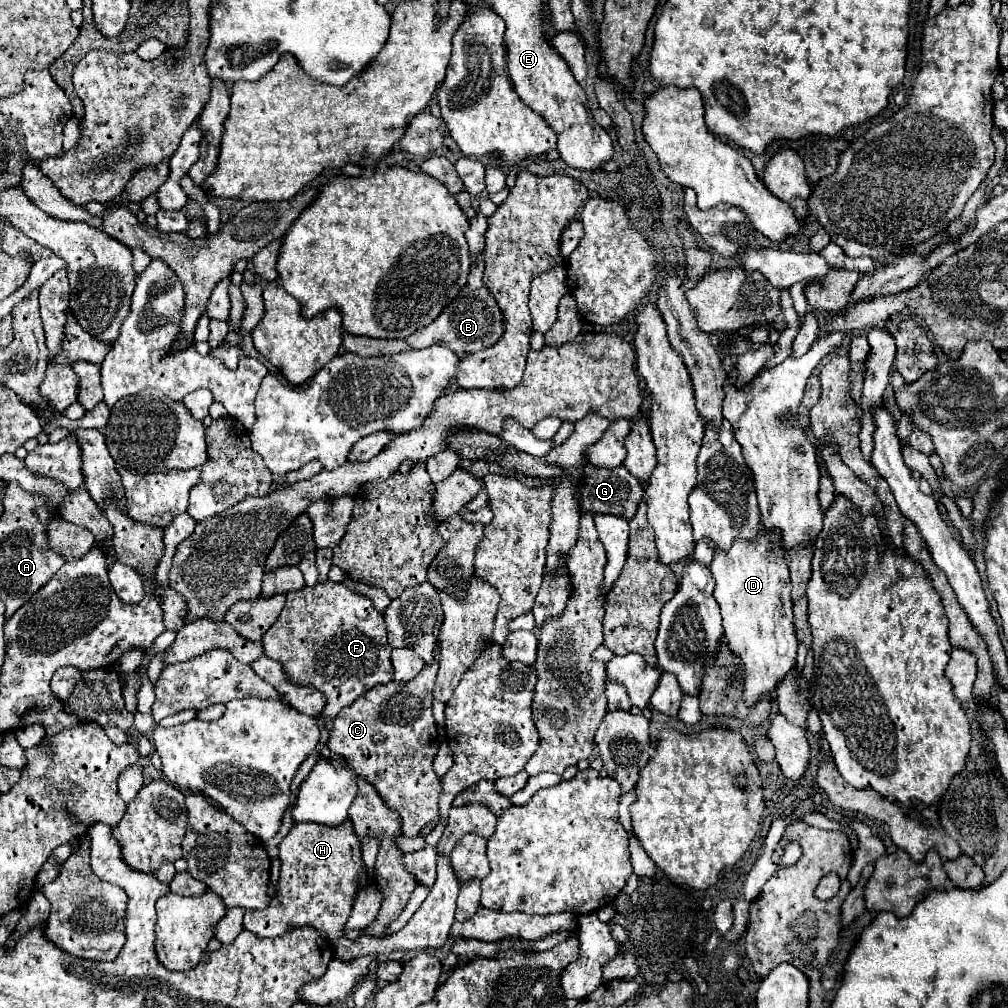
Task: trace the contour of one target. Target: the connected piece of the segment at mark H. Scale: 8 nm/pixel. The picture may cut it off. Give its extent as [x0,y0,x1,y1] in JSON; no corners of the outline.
[244,820,366,940]

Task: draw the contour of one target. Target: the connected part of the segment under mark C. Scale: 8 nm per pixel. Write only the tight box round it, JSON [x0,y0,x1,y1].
[328,648,442,836]

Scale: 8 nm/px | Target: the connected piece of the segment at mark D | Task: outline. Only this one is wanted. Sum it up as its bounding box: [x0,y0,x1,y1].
[710,530,798,706]

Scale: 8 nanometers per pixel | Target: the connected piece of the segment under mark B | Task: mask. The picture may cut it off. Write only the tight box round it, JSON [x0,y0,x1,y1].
[406,252,504,358]

